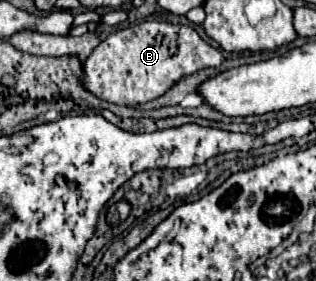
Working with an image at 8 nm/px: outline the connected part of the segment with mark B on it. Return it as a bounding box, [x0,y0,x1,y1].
[84,20,222,106]

